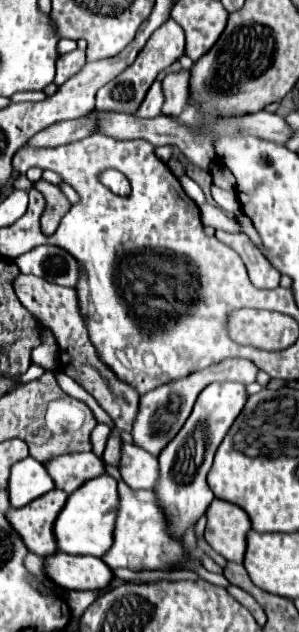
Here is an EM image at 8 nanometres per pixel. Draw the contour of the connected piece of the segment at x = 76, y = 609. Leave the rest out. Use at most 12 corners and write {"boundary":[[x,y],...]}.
{"boundary":[[72,590],[66,602],[80,616],[102,590]]}

